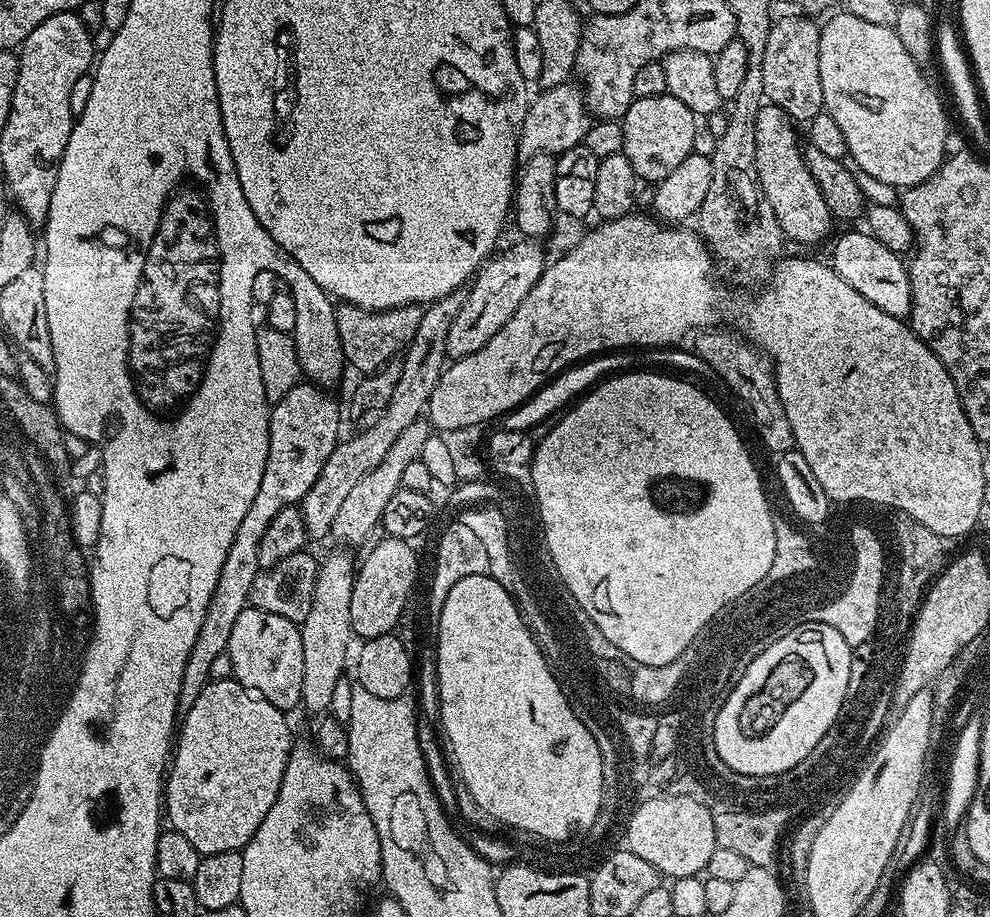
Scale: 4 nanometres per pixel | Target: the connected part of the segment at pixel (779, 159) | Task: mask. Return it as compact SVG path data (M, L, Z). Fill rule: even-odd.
M765 103L760 107L754 122L754 176L766 203L778 218L785 237L800 244L816 244L827 238L828 231L834 225L834 217L826 206L826 198L822 198L822 190L818 190L818 182L814 182L814 174L810 174L806 166L802 136L796 133L795 127L797 125L792 117L786 115L777 104Z

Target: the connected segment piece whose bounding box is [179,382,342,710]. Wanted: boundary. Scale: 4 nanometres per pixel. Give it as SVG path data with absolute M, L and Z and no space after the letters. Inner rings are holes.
M301 382L271 405L268 417L268 457L266 470L262 470L262 486L258 486L258 494L254 494L250 510L246 510L242 522L238 522L238 530L230 542L230 550L226 550L226 562L222 562L218 586L214 586L206 618L198 630L198 638L190 650L190 658L182 674L179 702L181 709L187 710L194 698L198 698L204 685L209 683L208 671L214 657L227 649L230 630L234 630L238 614L242 614L249 607L250 586L262 571L258 562L258 546L262 542L262 534L266 534L266 526L270 526L270 522L274 522L274 518L278 518L284 508L299 505L318 480L326 458L330 458L341 439L340 408L324 392L327 391L311 382Z

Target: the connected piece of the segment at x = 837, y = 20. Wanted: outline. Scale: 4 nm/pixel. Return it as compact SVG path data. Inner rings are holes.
M847 10L841 11L841 16L835 16L820 30L818 72L822 74L824 111L838 122L842 135L846 137L851 163L861 173L864 171L873 176L880 186L895 190L913 188L939 170L949 151L948 116L944 113L944 104L935 86L920 73L923 72L921 65L916 64L902 46L893 27L862 22L862 18L851 16Z

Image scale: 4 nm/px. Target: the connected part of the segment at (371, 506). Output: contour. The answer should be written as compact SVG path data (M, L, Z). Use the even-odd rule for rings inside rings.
M424 418L415 420L410 426L406 426L406 430L402 430L402 434L398 434L398 440L394 442L394 446L390 446L386 458L382 458L382 462L378 462L378 466L374 466L374 470L370 470L370 474L366 474L366 478L362 478L362 482L358 482L358 486L354 486L354 490L350 490L350 495L343 500L338 515L334 517L331 539L341 540L344 543L341 545L344 546L360 544L381 525L386 502L390 502L390 497L402 487L400 483L402 470L406 470L409 462L420 459L420 451L429 435L430 425Z

